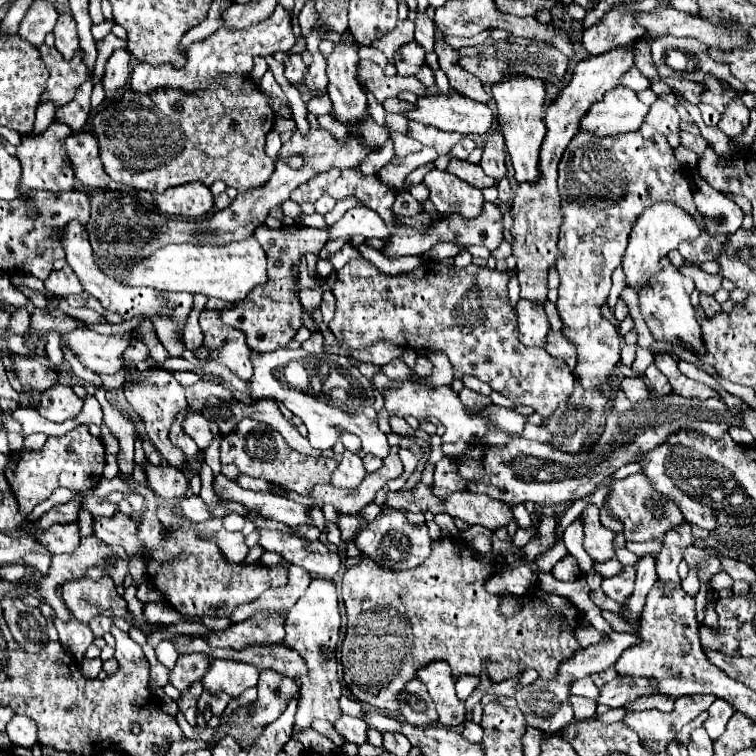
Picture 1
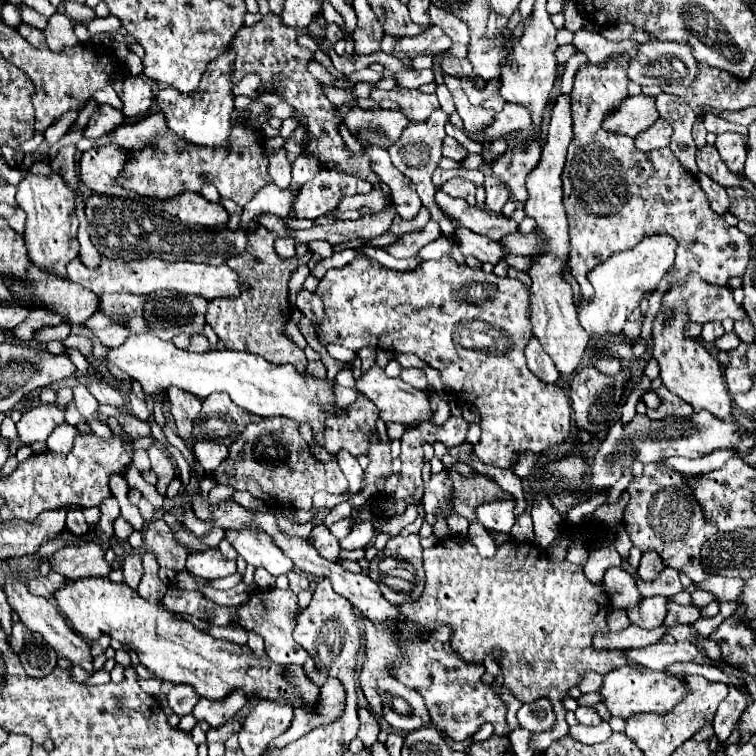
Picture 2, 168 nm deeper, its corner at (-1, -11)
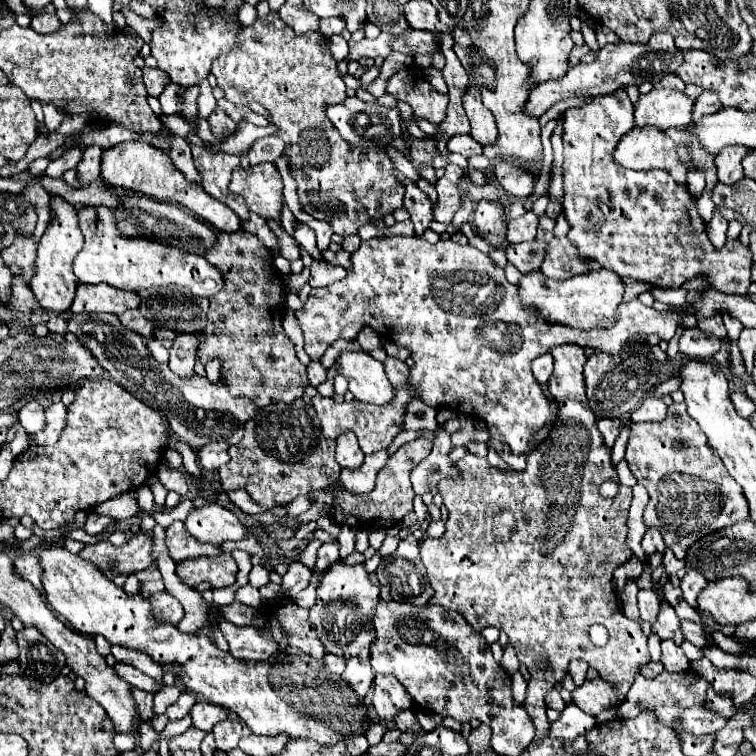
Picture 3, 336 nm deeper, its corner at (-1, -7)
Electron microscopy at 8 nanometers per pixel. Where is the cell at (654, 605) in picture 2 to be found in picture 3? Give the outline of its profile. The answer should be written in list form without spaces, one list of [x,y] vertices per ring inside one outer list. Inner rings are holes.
[[[669,604],[661,606],[661,612],[657,616],[657,620],[653,622],[653,634],[657,634],[661,640],[671,638],[675,642],[675,646],[681,646],[685,636],[681,632],[681,620],[677,618],[675,610]]]

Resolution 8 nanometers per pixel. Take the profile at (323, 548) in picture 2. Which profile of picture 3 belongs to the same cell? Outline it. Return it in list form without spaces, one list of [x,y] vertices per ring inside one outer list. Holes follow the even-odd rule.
[[[321,544],[321,548],[317,550],[317,560],[315,560],[315,566],[313,566],[313,572],[315,574],[325,574],[325,570],[339,560],[339,544]]]

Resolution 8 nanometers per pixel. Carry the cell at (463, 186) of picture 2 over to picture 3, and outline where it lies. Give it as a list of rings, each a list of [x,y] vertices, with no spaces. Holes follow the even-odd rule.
[[[449,166],[447,174],[437,180],[437,208],[433,210],[433,216],[441,224],[451,224],[455,212],[461,208],[461,194],[459,194],[459,178],[461,170],[459,166]]]

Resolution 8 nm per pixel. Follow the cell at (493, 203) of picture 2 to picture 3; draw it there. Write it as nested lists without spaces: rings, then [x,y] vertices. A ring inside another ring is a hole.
[[[479,202],[475,216],[473,216],[473,226],[479,230],[481,238],[489,242],[493,248],[499,248],[505,240],[505,212],[499,208],[497,202]]]

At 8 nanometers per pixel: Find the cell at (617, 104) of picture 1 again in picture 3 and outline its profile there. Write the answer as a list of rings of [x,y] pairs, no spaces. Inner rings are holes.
[[[651,90],[635,104],[635,126],[657,126],[661,130],[691,124],[695,100],[677,90]]]

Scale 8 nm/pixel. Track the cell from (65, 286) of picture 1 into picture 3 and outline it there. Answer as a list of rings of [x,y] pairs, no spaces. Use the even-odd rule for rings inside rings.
[[[87,206],[77,212],[81,232],[85,236],[83,250],[73,260],[73,272],[83,284],[109,284],[121,290],[139,290],[153,286],[179,284],[189,288],[195,296],[215,296],[223,288],[221,272],[207,264],[203,256],[183,252],[175,246],[161,244],[149,238],[131,238],[119,232],[115,214],[105,206]]]

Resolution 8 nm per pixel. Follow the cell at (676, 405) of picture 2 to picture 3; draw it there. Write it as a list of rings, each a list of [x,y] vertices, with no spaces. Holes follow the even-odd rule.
[[[671,404],[667,410],[667,418],[663,422],[645,422],[645,424],[633,424],[631,426],[631,438],[627,444],[625,454],[631,472],[635,474],[637,482],[643,484],[649,490],[649,504],[645,508],[645,526],[659,528],[663,534],[663,540],[667,548],[675,552],[679,560],[685,560],[687,548],[699,540],[701,536],[707,536],[709,532],[715,532],[719,528],[727,528],[735,522],[743,522],[749,518],[747,500],[743,496],[743,490],[739,484],[729,476],[727,468],[711,450],[707,436],[703,436],[703,430],[695,424],[695,420],[687,414],[687,406],[683,404]]]

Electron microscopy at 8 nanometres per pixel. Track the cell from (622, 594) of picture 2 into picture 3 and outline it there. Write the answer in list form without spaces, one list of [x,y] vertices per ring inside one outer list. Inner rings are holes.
[[[639,590],[639,610],[641,610],[643,620],[655,622],[659,608],[661,608],[661,602],[653,590]]]

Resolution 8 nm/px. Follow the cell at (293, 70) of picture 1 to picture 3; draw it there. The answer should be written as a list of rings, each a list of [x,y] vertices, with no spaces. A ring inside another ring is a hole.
[[[271,12],[267,18],[257,18],[251,26],[243,28],[235,48],[215,60],[211,72],[217,78],[217,86],[223,88],[225,98],[237,106],[245,106],[251,102],[261,104],[269,112],[269,124],[277,126],[275,136],[285,142],[283,154],[289,158],[291,176],[297,182],[297,196],[301,208],[317,220],[325,220],[333,228],[335,234],[351,236],[357,234],[363,224],[373,218],[383,218],[393,210],[403,206],[403,184],[395,178],[395,166],[383,146],[379,148],[357,148],[345,142],[335,126],[325,116],[327,104],[339,104],[347,98],[345,84],[339,78],[337,64],[331,58],[327,40],[319,32],[307,32],[305,36],[297,36],[289,24],[285,24],[277,12]]]

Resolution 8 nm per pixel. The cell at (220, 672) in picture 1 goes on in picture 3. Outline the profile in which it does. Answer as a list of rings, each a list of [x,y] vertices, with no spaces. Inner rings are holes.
[[[197,702],[193,708],[191,708],[191,720],[193,720],[193,726],[199,728],[199,730],[205,730],[205,732],[211,732],[211,728],[225,720],[227,718],[227,712],[225,708],[219,708],[215,704],[209,704],[209,702]]]

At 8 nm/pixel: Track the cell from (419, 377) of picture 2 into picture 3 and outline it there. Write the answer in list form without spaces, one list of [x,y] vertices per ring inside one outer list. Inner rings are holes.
[[[387,358],[383,362],[385,366],[385,372],[387,372],[387,378],[391,380],[391,386],[393,388],[401,388],[407,384],[407,378],[409,378],[409,368],[405,366],[405,362],[397,360],[397,358]]]

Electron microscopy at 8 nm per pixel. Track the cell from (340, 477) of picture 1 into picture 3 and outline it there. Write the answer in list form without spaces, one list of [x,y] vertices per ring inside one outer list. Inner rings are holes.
[[[343,432],[337,438],[337,462],[343,468],[359,468],[363,464],[365,454],[359,448],[357,436],[353,432]]]

